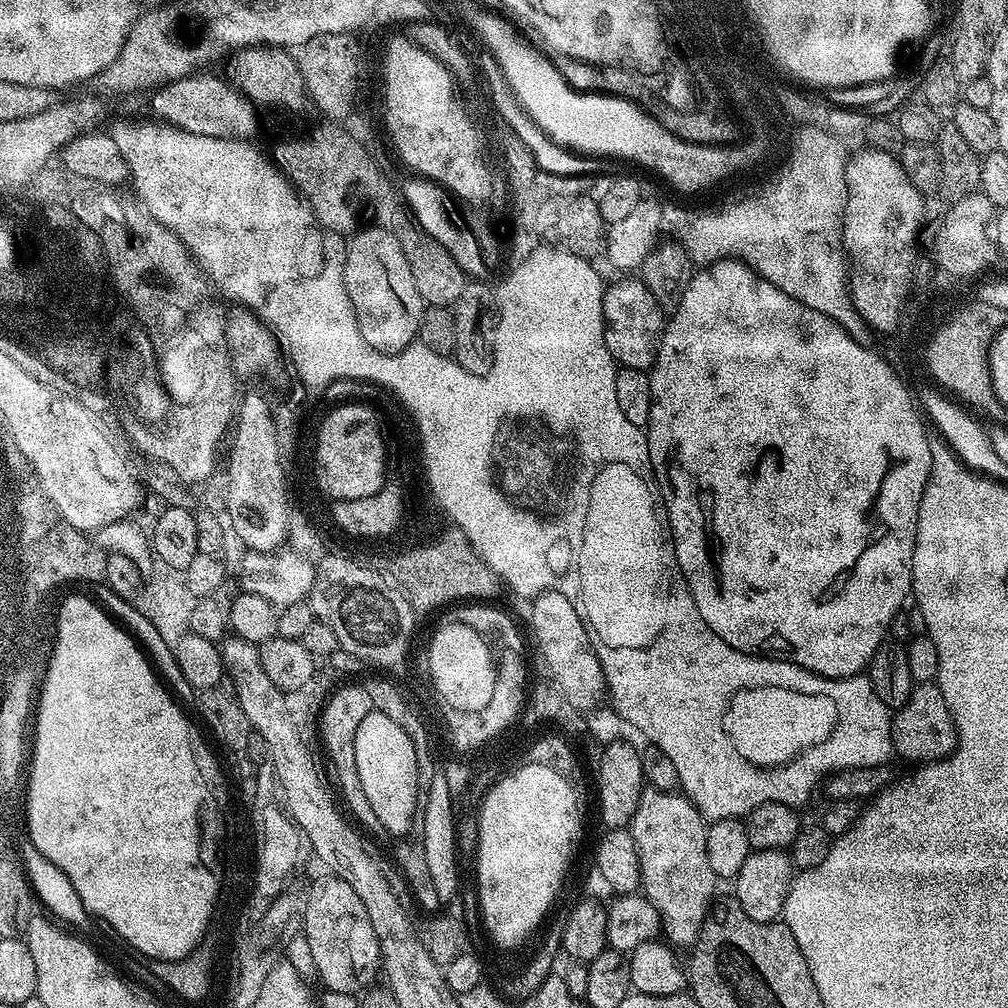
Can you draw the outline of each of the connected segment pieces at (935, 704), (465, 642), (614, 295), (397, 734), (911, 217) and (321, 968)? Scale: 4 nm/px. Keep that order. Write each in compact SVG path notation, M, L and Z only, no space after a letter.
M935 683L916 684L906 706L895 709L892 718L892 750L904 760L917 760L917 765L928 766L947 760L956 751L956 723Z
M445 623L441 627L426 644L432 684L450 706L463 712L482 711L495 694L498 668L492 665L493 649L469 626Z
M639 279L609 283L604 289L604 337L612 359L625 368L651 369L656 362L656 350L666 327L665 313Z
M373 711L362 718L358 732L354 734L354 762L358 762L358 778L362 782L362 790L366 790L366 801L378 814L378 822L384 832L392 836L404 838L418 820L418 809L422 804L422 789L418 786L420 768L415 758L414 742L407 736L406 730L398 722L394 722L386 714Z
M865 147L844 177L848 197L842 210L842 247L852 270L856 304L877 328L892 328L901 285L911 264L913 233L916 225L925 221L925 197L915 188L901 161L877 148Z
M331 874L313 882L304 904L302 934L310 942L312 965L327 991L360 994L377 983L382 972L380 940L374 934L374 926L370 926L370 914L366 914L362 898L354 894L350 882Z

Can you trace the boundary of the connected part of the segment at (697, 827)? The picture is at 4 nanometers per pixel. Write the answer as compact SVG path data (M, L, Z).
M648 786L640 794L630 831L638 850L640 888L660 915L663 939L677 949L695 945L718 885L714 870L710 870L710 858L706 858L708 830L704 817L679 791Z

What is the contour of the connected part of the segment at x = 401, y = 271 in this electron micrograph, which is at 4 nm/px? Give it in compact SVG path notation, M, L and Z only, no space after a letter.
M363 228L351 233L344 249L346 294L364 341L374 350L393 356L419 337L426 305L422 294L418 294L418 286L414 286L414 274L410 274L402 242L385 228Z

